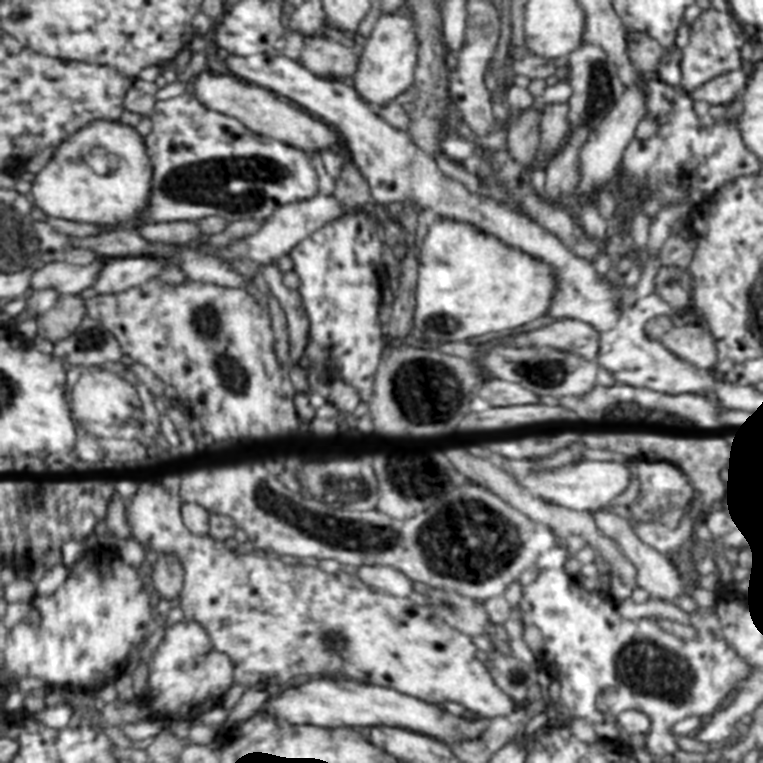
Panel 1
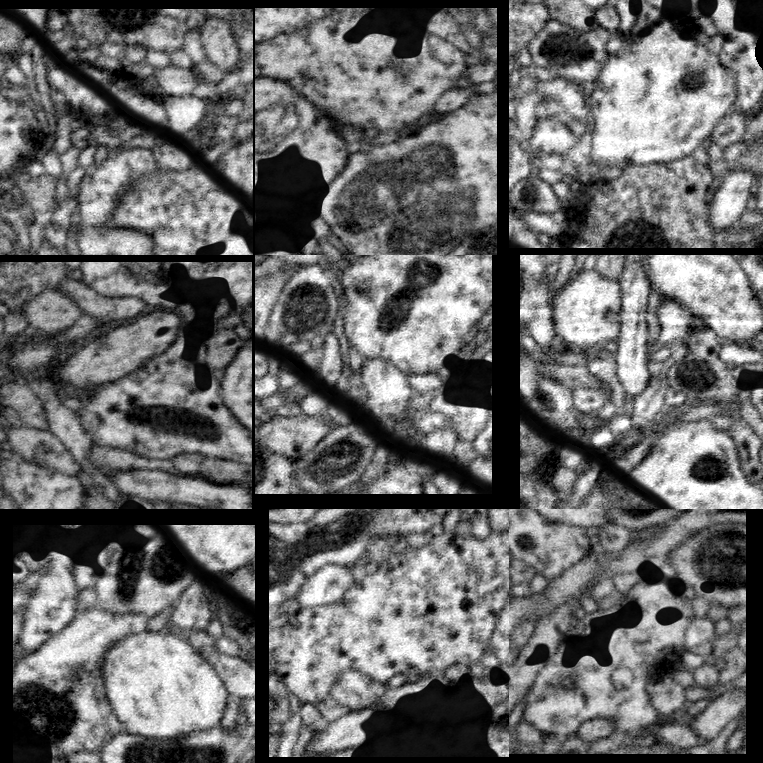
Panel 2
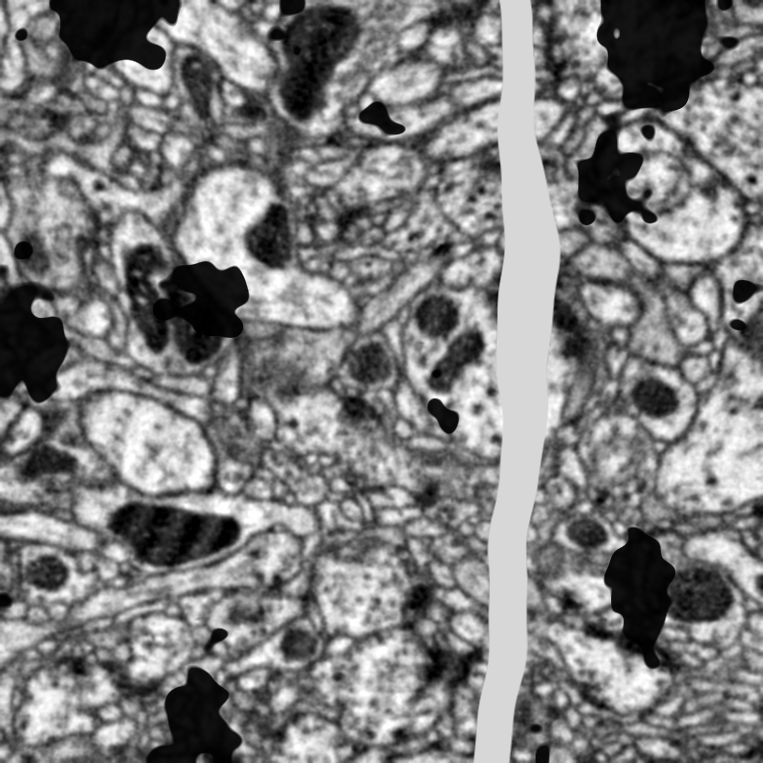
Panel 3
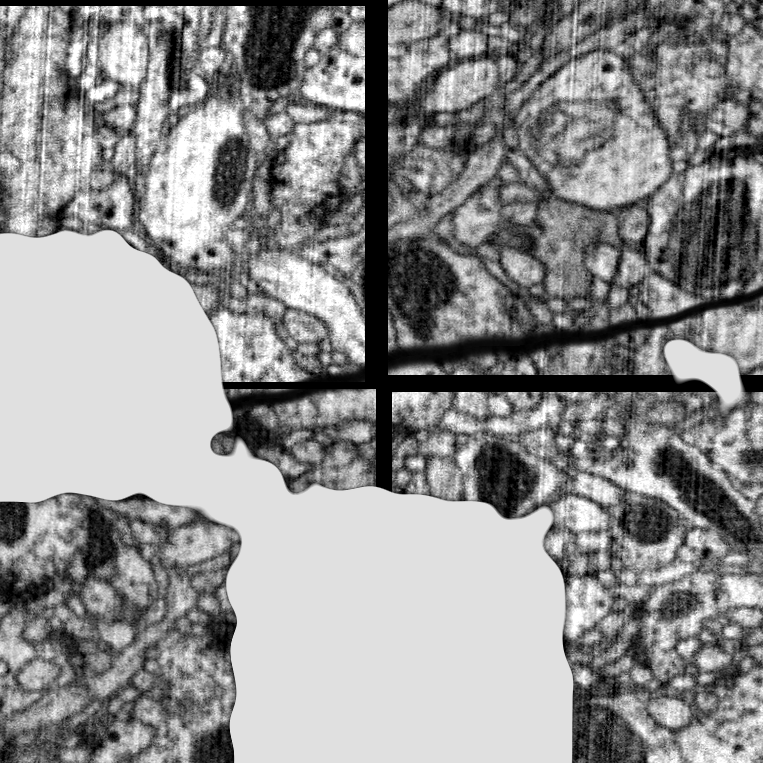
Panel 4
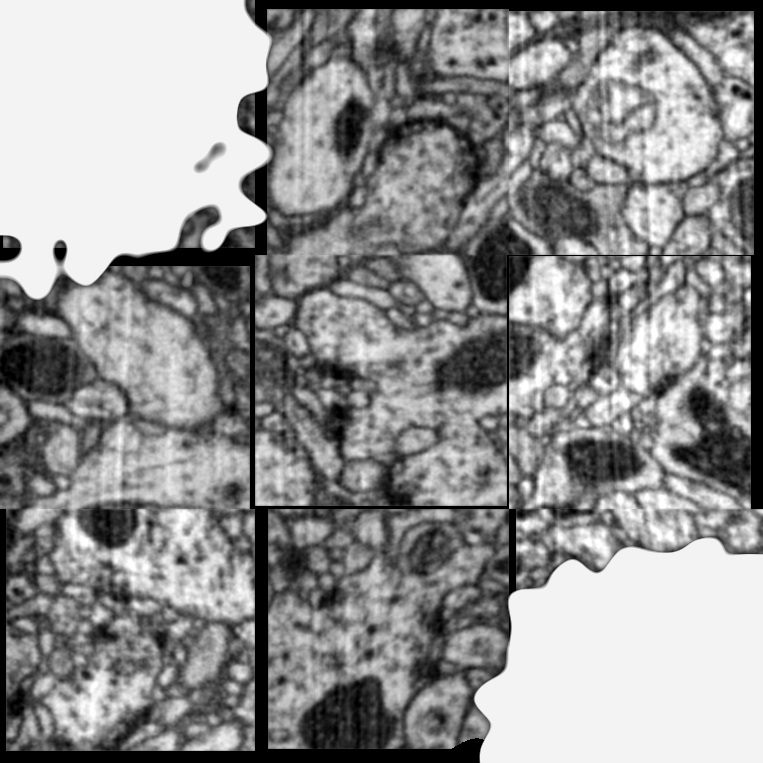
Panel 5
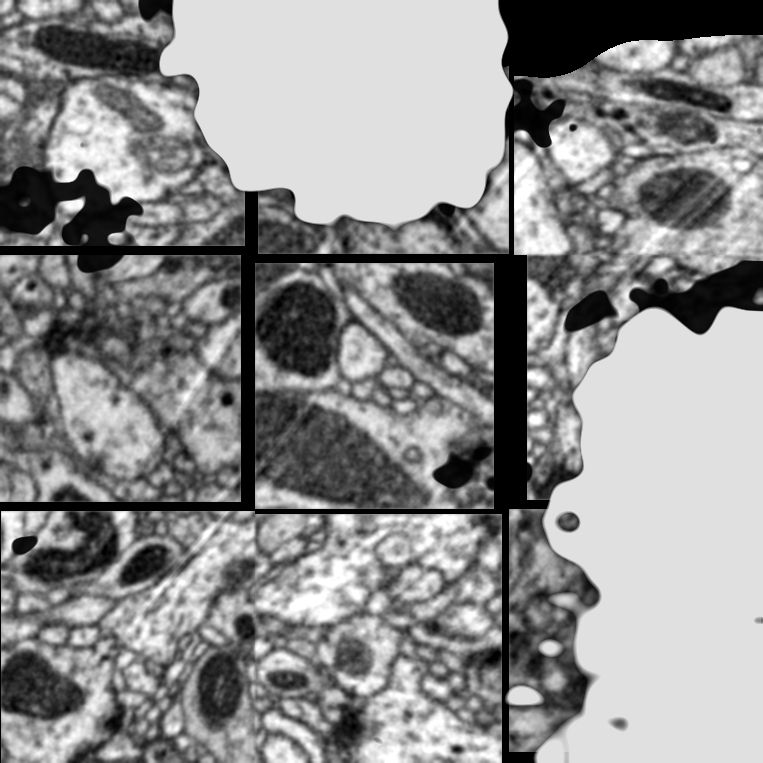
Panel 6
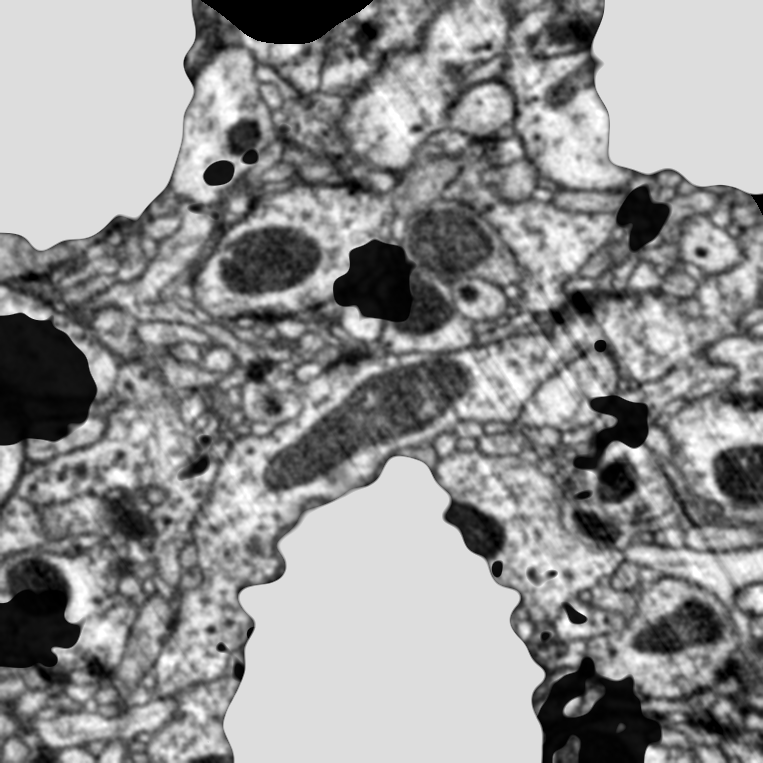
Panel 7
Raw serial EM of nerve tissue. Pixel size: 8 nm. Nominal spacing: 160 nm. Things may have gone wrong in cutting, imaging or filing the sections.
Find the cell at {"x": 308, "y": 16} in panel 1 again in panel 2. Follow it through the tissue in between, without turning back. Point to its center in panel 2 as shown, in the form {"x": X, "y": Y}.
{"x": 106, "y": 310}

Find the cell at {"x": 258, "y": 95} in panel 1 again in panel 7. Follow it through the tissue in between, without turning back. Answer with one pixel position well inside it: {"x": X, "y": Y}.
{"x": 480, "y": 111}

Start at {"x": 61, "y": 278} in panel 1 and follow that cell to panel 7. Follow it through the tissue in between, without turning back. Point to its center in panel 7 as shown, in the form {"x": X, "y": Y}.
{"x": 482, "y": 300}

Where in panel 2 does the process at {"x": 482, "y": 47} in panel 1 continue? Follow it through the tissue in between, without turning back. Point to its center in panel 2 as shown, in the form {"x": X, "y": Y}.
{"x": 647, "y": 406}

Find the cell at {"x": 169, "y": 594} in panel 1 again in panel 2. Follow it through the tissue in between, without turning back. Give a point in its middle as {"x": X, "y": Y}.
{"x": 5, "y": 31}

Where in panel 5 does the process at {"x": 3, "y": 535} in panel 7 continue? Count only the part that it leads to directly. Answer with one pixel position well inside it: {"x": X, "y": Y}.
{"x": 60, "y": 452}

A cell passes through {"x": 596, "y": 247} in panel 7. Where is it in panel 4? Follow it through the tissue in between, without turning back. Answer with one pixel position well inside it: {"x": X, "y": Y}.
{"x": 602, "y": 261}

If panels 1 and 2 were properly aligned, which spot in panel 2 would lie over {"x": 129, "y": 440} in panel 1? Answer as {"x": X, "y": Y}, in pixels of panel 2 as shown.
{"x": 531, "y": 149}

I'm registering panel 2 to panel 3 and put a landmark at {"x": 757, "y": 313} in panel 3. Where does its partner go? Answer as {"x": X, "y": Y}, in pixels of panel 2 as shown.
{"x": 380, "y": 232}

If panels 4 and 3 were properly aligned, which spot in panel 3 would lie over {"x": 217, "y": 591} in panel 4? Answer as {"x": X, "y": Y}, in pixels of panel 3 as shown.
{"x": 249, "y": 645}

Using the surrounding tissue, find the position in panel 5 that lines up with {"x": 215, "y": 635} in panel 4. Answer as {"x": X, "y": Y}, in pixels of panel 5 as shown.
{"x": 336, "y": 609}

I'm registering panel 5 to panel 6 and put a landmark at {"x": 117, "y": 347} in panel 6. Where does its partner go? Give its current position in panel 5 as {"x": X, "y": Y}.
{"x": 650, "y": 280}

